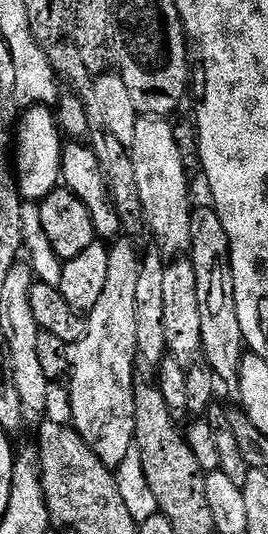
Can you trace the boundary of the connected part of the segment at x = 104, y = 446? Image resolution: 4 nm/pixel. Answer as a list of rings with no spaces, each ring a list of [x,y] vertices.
[[[122,236],[119,237],[117,241],[113,243],[113,245],[115,246],[111,245],[109,247],[110,259],[108,260],[108,277],[104,280],[104,292],[103,294],[101,294],[100,300],[96,300],[96,304],[88,312],[88,317],[86,318],[86,331],[84,332],[84,336],[80,339],[79,342],[73,343],[72,353],[70,356],[70,372],[68,375],[68,383],[70,382],[70,418],[71,418],[71,419],[69,418],[69,421],[72,423],[75,431],[84,440],[84,444],[88,444],[88,448],[92,448],[92,452],[96,452],[96,456],[98,457],[98,459],[100,459],[100,461],[102,461],[106,466],[109,466],[111,468],[118,468],[118,465],[120,465],[121,462],[124,461],[125,458],[129,456],[129,454],[131,457],[132,447],[134,445],[134,384],[136,381],[136,375],[134,375],[134,362],[136,366],[136,363],[139,361],[138,349],[136,348],[136,287],[138,285],[138,281],[140,280],[140,268],[142,267],[142,254],[140,253],[140,250],[137,250],[137,248],[134,247],[133,244],[130,243],[129,241],[133,242],[129,237]]]

